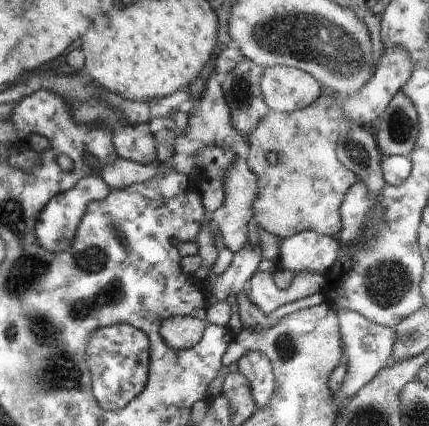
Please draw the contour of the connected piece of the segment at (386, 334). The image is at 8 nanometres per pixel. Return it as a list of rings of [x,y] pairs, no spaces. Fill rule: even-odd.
[[[337,310],[337,314],[339,314],[340,333],[344,337],[348,370],[345,381],[342,383],[342,388],[336,396],[339,402],[344,402],[353,397],[361,387],[375,377],[375,374],[380,369],[390,363],[396,335],[392,328],[373,323],[365,319],[360,313]]]

